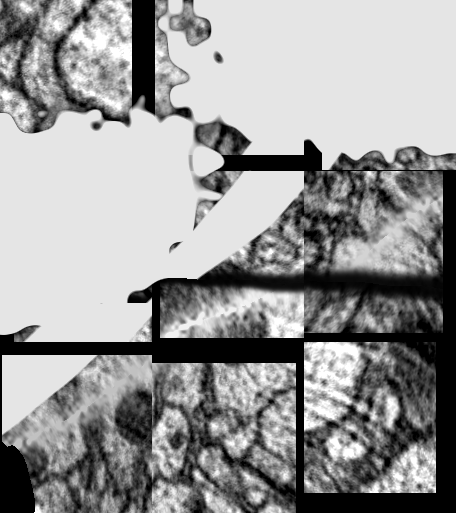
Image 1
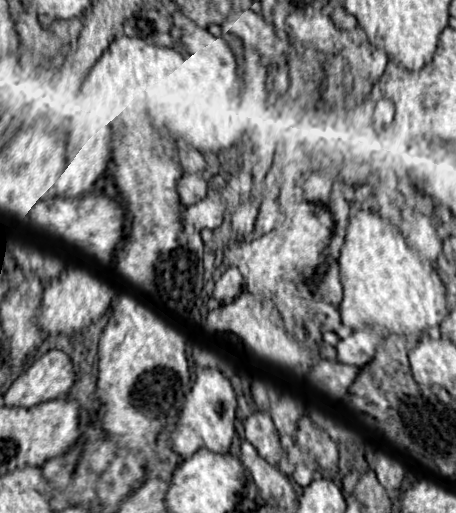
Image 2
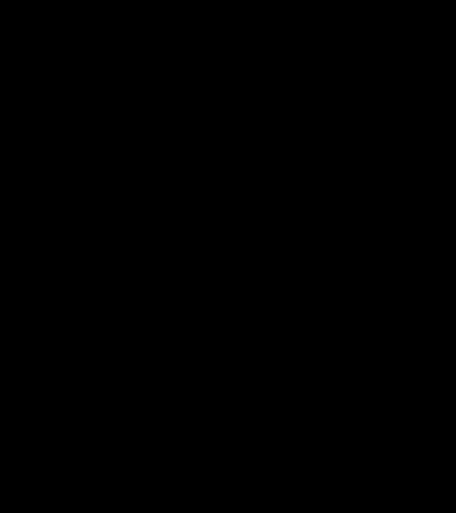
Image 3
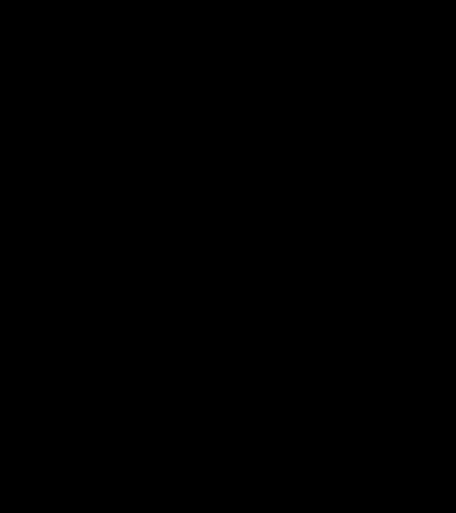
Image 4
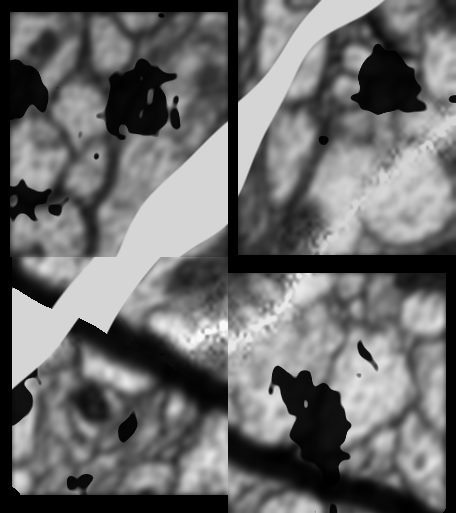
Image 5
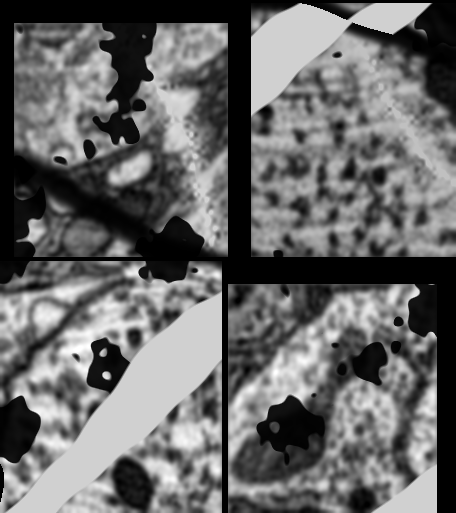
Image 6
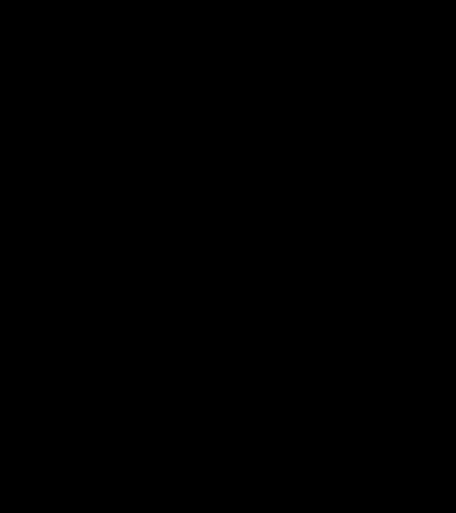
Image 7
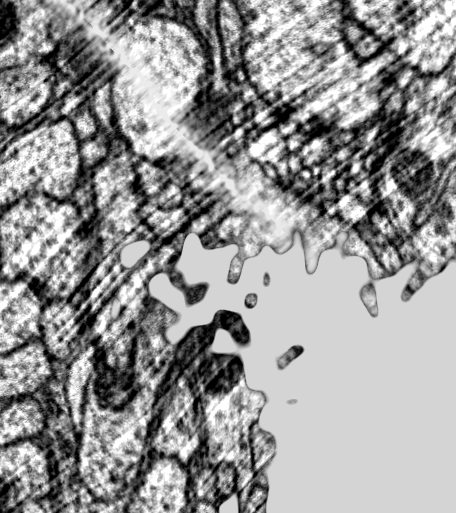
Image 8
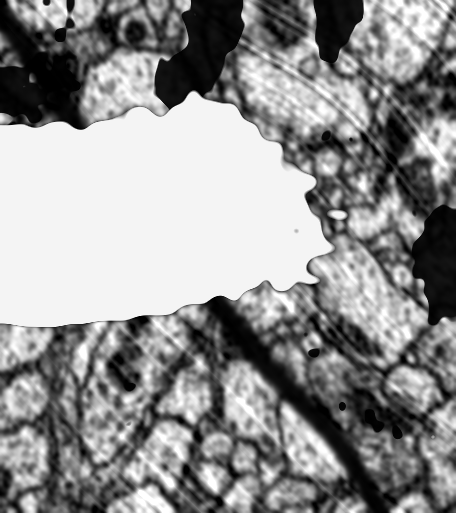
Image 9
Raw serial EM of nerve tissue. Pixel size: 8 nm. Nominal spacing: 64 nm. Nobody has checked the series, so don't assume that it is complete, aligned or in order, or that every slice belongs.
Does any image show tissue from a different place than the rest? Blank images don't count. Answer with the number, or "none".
6

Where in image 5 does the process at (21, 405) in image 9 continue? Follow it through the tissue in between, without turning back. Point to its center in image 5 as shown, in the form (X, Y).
(112, 51)

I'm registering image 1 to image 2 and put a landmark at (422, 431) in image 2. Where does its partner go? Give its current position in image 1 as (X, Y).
(409, 354)

